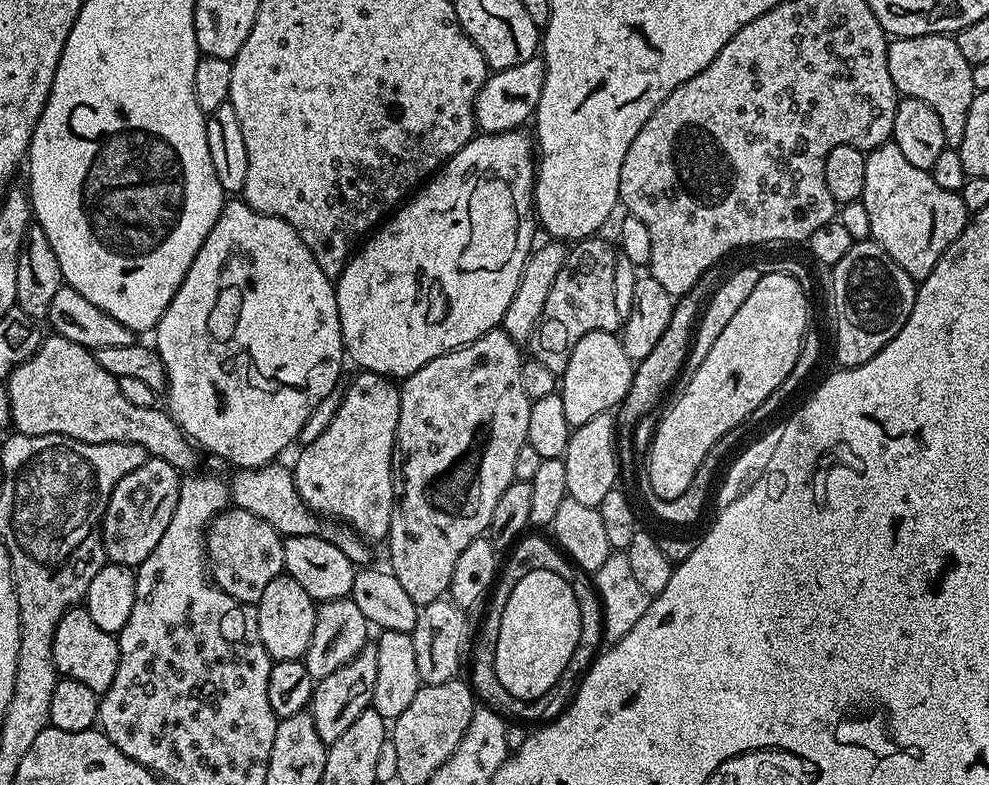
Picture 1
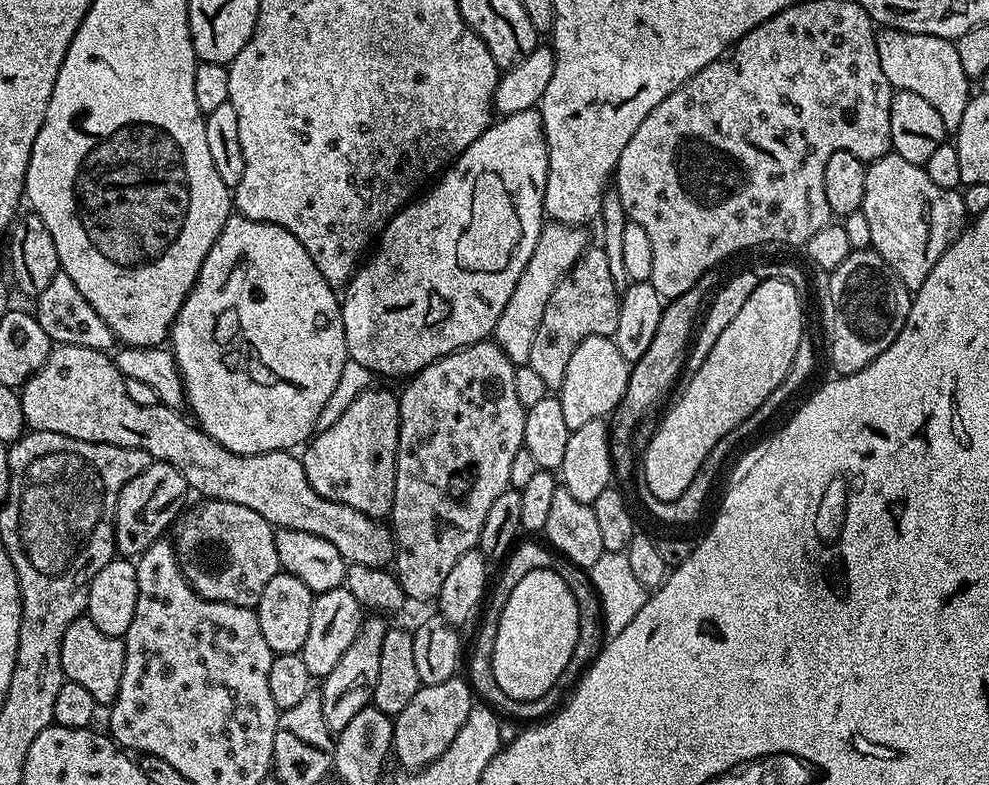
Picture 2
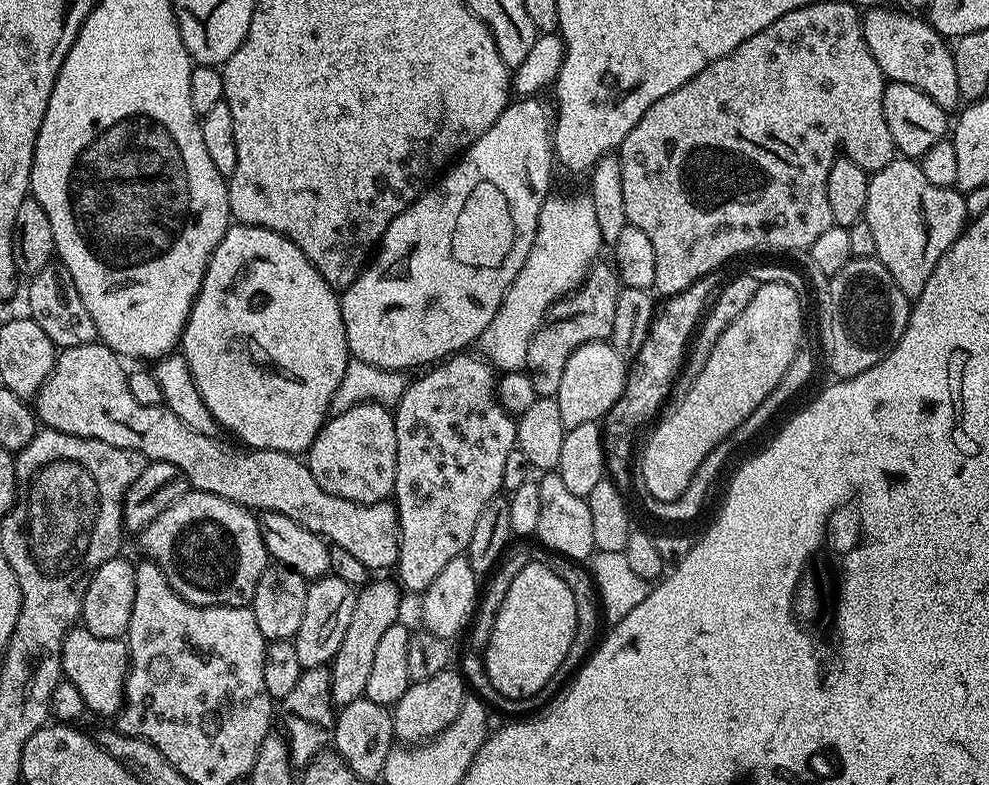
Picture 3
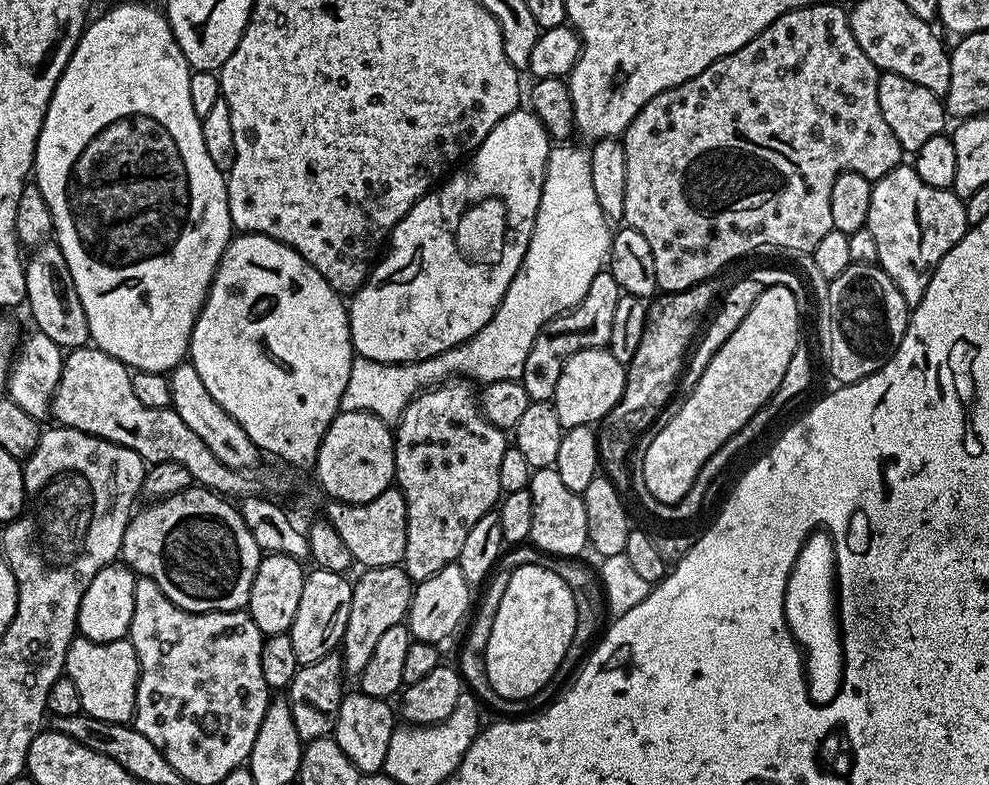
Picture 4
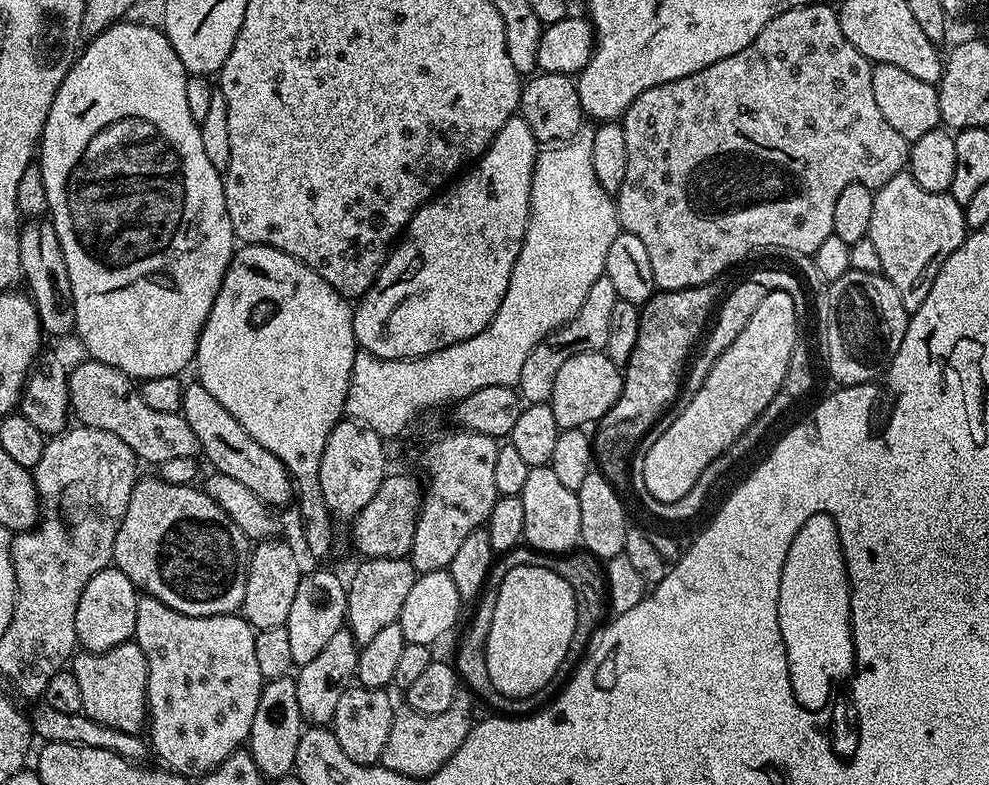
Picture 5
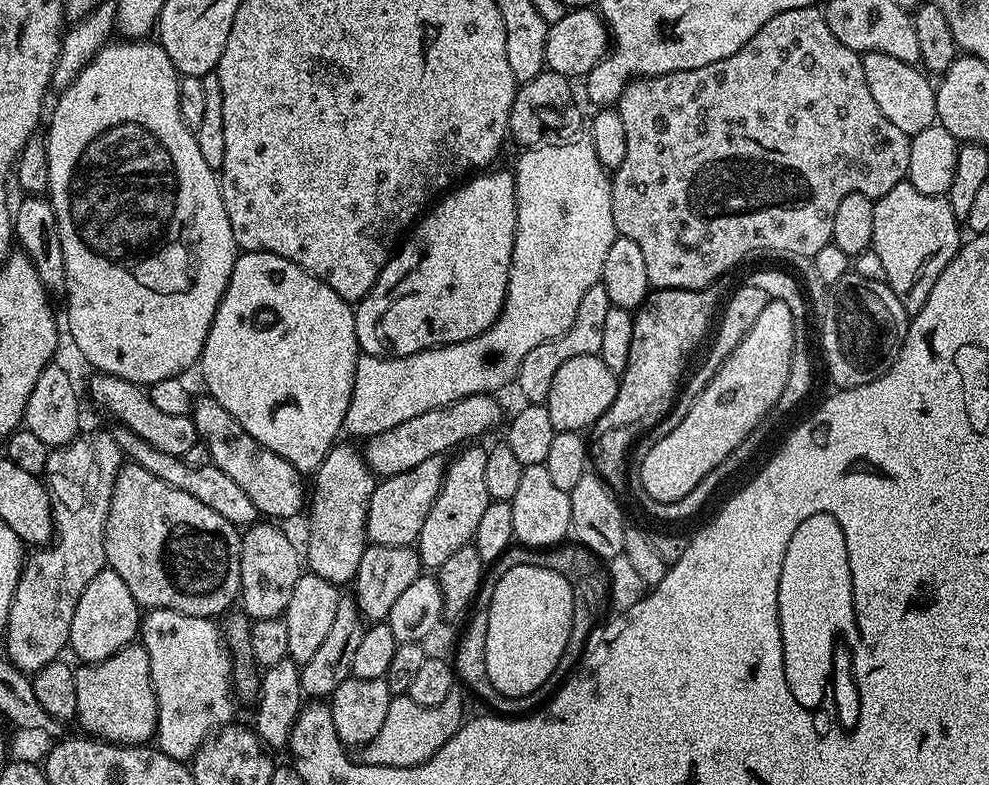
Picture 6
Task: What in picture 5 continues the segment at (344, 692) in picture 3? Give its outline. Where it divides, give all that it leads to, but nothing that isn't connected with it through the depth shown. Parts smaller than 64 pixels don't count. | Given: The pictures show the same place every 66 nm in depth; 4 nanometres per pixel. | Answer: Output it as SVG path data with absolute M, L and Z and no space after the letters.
M364 558L359 561L352 581L347 581L348 618L346 627L356 639L357 645L373 641L386 626L397 623L402 614L402 605L406 603L406 594L410 594L410 586L414 586L417 571L411 559L398 558Z

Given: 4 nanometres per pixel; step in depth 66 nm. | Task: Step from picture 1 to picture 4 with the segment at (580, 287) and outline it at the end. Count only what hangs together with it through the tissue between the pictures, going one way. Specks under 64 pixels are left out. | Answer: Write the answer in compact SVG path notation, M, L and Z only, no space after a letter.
M605 270L590 282L590 290L586 290L586 298L578 302L568 312L555 316L534 338L534 346L530 346L530 355L526 357L526 366L522 369L520 383L526 386L529 401L551 400L554 390L558 390L558 378L562 374L562 366L578 350L591 348L607 348L610 342L610 329L614 327L614 309L621 296L618 282L614 282L612 273Z

